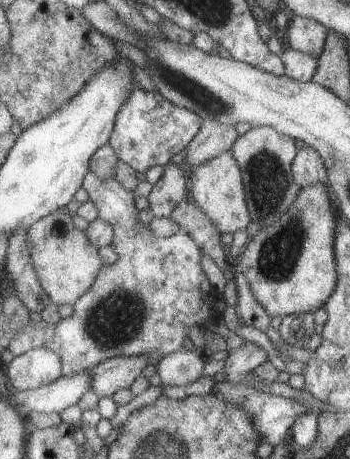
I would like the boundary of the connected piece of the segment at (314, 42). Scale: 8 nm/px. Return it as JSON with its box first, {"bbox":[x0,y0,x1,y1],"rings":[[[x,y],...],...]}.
{"bbox":[286,16,326,58],"rings":[[[291,16],[286,31],[288,45],[295,51],[318,58],[326,39],[326,27],[308,17]]]}

